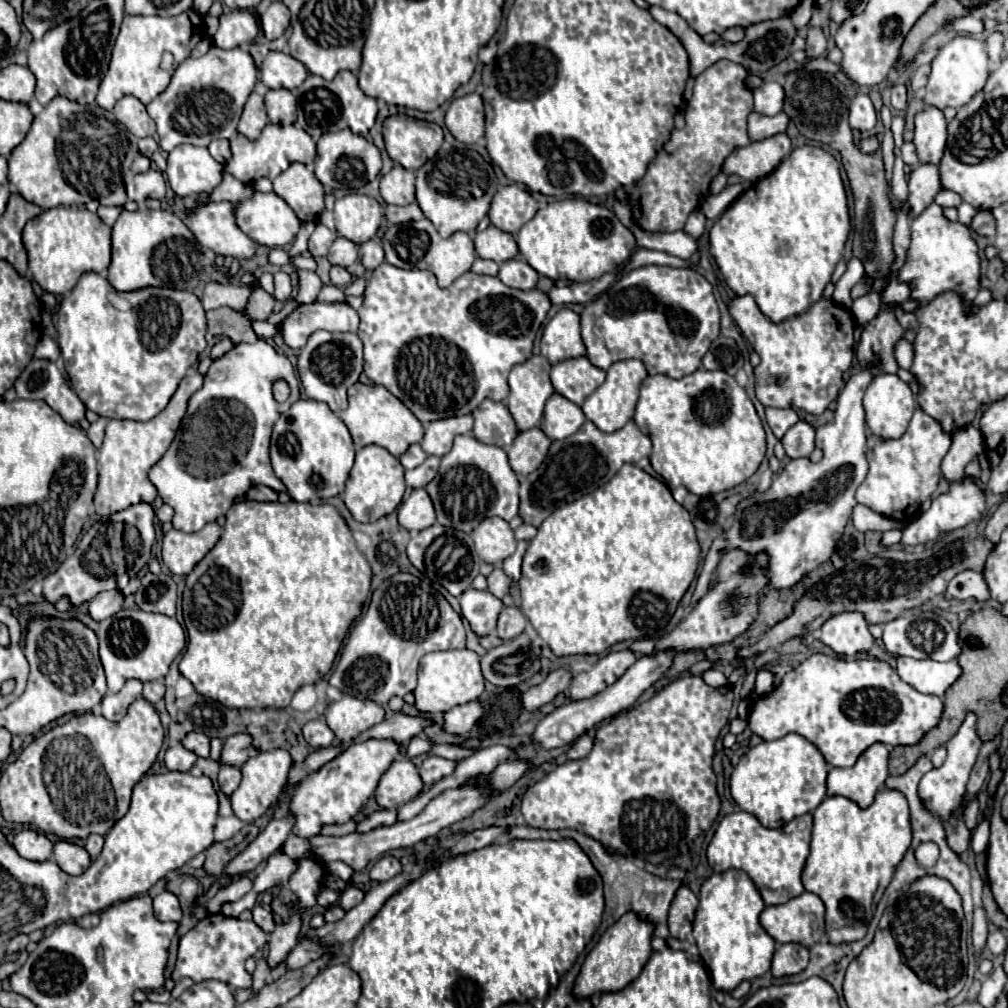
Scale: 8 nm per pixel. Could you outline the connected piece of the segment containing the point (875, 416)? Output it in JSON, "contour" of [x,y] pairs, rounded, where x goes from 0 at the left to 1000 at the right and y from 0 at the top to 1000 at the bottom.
{"contour":[[[874,370],[860,384],[858,394],[856,394],[856,404],[858,404],[860,424],[866,432],[870,432],[874,436],[890,436],[900,428],[900,422],[904,418],[904,412],[906,412],[910,400],[908,400],[908,394],[900,380],[896,380],[890,372]]]}

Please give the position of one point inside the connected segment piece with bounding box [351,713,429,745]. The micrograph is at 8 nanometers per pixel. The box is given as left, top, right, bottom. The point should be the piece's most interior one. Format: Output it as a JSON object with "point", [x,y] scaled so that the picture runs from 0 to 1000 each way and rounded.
{"point":[397,722]}

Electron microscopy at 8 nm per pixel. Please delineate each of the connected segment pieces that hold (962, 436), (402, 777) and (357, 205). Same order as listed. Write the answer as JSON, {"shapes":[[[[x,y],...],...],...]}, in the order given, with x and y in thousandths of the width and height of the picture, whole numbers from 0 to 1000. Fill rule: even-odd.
{"shapes":[[[[965,422],[947,428],[943,438],[945,441],[934,459],[934,469],[939,479],[951,479],[957,475],[957,461],[977,447],[977,438],[975,430]]],[[[394,753],[376,773],[372,793],[376,801],[390,803],[398,797],[406,797],[420,783],[414,761],[406,753]]],[[[352,191],[334,197],[330,215],[336,233],[358,243],[372,235],[380,213],[376,201],[370,195]]]]}

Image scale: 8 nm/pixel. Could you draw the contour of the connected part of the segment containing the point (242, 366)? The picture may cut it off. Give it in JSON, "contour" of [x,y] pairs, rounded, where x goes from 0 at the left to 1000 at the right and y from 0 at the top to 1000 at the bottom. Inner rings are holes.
{"contour":[[[261,336],[251,342],[239,340],[209,360],[201,384],[188,396],[186,412],[180,418],[180,441],[168,443],[148,467],[148,477],[156,483],[158,493],[174,507],[174,525],[184,529],[201,525],[207,517],[223,511],[231,497],[243,493],[251,481],[283,487],[267,459],[267,436],[271,420],[295,396],[297,378],[287,356]],[[277,376],[289,384],[283,400],[275,400],[271,394],[271,380]],[[225,449],[231,451],[233,461],[227,469],[221,469],[221,451]]]}

